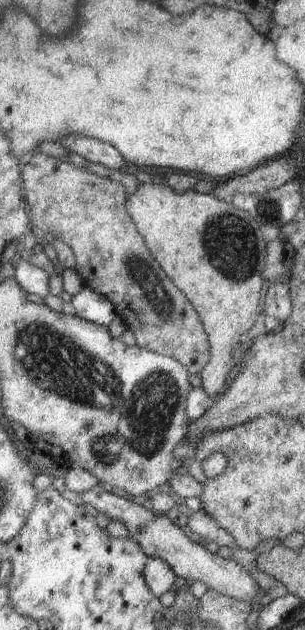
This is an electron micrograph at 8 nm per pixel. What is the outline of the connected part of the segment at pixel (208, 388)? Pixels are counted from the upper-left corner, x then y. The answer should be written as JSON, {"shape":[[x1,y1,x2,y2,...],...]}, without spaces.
{"shape":[[156,181,138,184,133,194,128,194,125,204,126,212,145,241,145,247,171,283,185,296,202,323,210,345,210,358,199,373,200,388,209,397,218,397,225,389,225,377,232,367,233,347,244,344,256,331,257,301,263,287,261,272,265,263,265,243,259,231,260,225,246,211,213,194,202,194,193,189,174,192,167,183,158,184]]}

